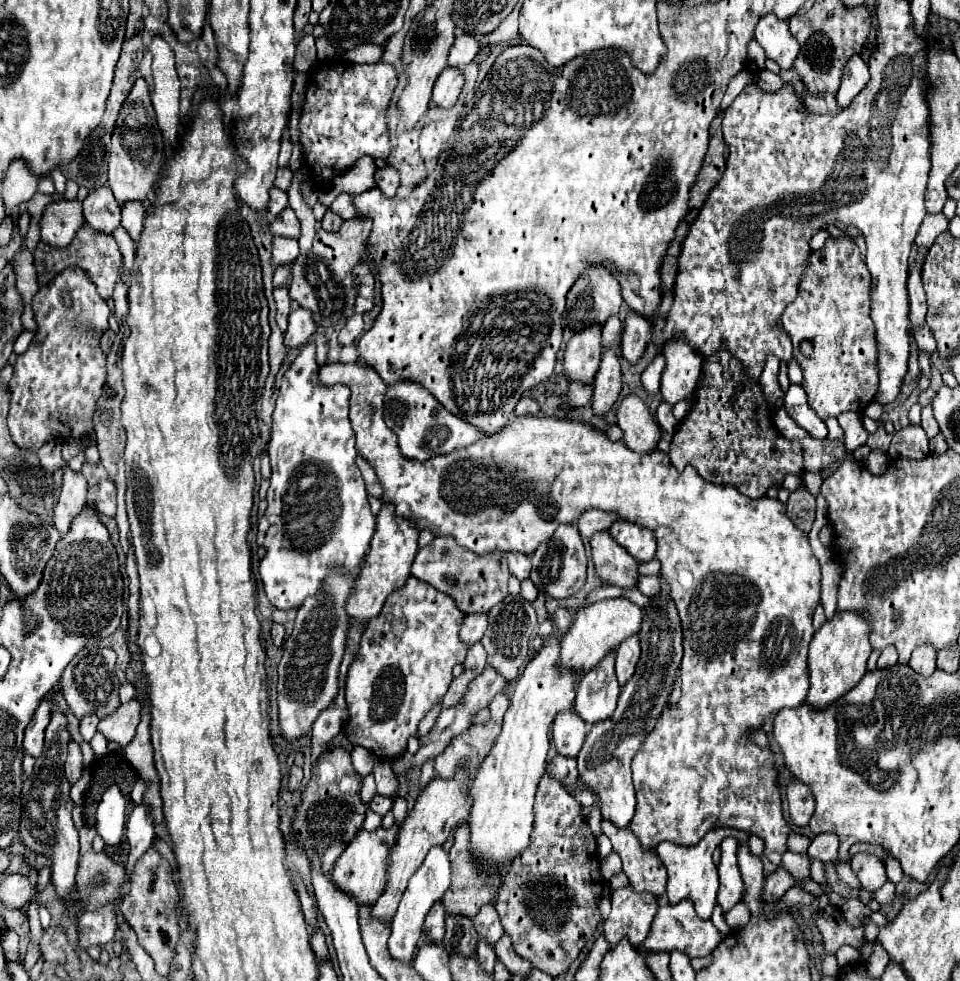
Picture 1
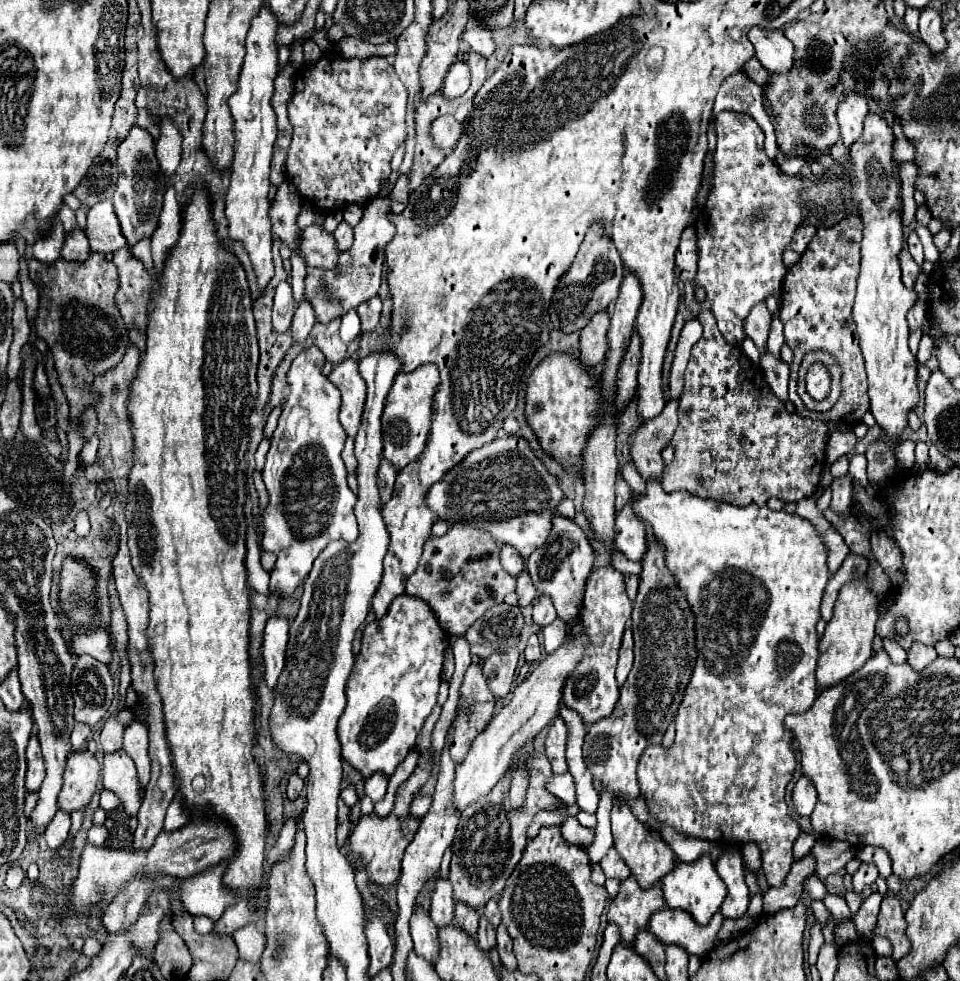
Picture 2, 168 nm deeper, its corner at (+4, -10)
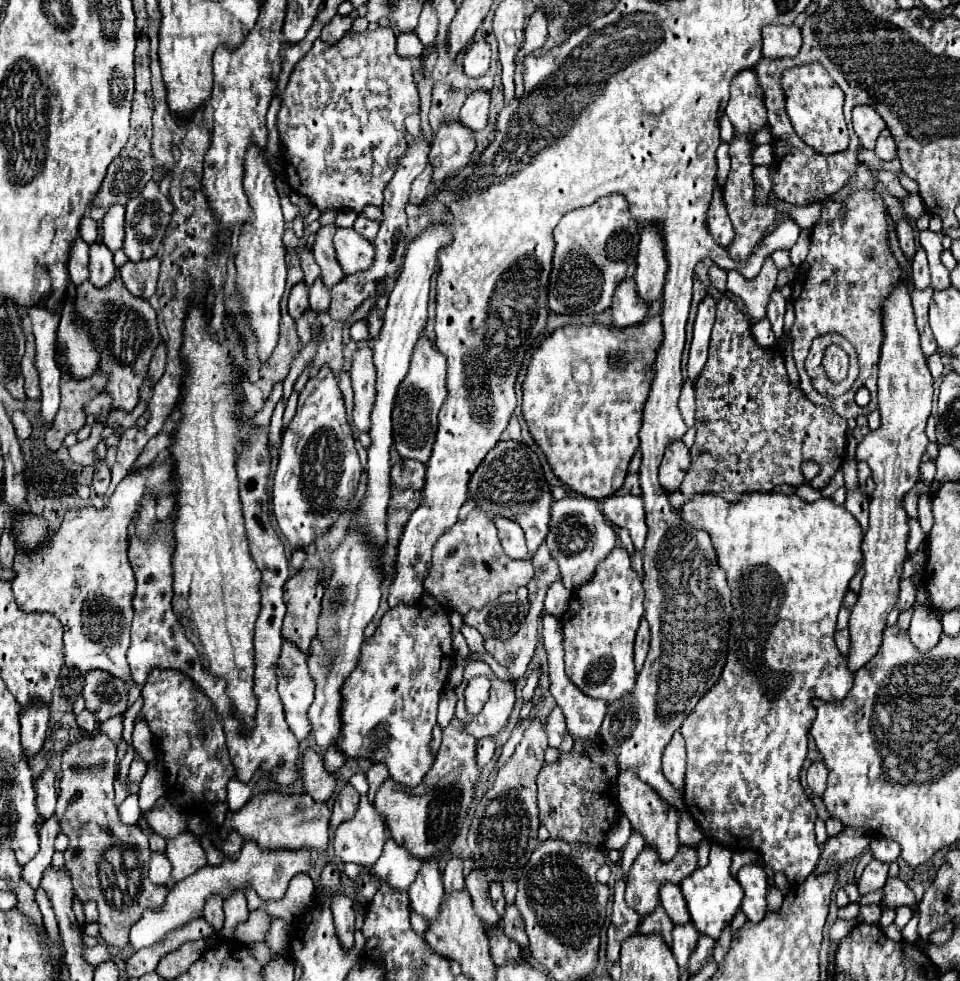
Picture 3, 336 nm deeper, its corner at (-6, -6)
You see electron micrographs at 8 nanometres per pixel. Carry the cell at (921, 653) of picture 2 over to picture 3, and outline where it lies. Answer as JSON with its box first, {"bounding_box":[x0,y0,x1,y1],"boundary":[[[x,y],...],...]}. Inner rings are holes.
{"bounding_box":[909,607,941,651],"boundary":[[[915,607],[911,627],[909,627],[909,635],[911,635],[913,645],[919,651],[931,651],[939,643],[941,623],[933,611],[929,611],[925,607]]]}

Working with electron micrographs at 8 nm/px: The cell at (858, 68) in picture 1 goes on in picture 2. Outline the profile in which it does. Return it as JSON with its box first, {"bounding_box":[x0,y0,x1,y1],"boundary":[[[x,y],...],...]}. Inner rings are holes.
{"bounding_box":[837,93,869,147],"boundary":[[[849,93],[839,103],[837,119],[839,119],[839,127],[841,127],[841,139],[847,147],[859,139],[867,113],[869,113],[867,97],[863,97],[863,95]]]}

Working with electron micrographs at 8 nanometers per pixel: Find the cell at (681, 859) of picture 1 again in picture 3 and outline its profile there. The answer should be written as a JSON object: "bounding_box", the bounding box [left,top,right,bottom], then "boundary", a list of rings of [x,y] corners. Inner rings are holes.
{"bounding_box":[681,845,743,941],"boundary":[[[711,845],[711,857],[707,867],[697,867],[687,879],[683,879],[681,889],[683,897],[687,901],[687,909],[691,915],[691,923],[697,927],[699,933],[713,937],[715,941],[721,937],[721,931],[741,909],[743,901],[743,887],[729,875],[731,865],[731,853],[727,849],[721,849],[719,845]]]}

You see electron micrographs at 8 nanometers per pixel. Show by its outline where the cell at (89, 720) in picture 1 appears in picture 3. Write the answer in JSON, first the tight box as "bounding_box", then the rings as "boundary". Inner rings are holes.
{"bounding_box":[77,709,97,733],"boundary":[[[83,709],[83,711],[77,715],[77,725],[79,725],[83,731],[91,733],[91,731],[95,729],[95,725],[97,725],[97,719],[95,719],[95,715],[93,715],[91,711]]]}

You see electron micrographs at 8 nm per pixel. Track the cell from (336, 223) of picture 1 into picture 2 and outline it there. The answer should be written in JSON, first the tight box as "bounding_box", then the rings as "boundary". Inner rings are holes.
{"bounding_box":[333,221,353,251],"boundary":[[[345,221],[339,223],[339,227],[333,231],[333,237],[335,237],[335,243],[341,251],[345,251],[353,245],[353,229]]]}

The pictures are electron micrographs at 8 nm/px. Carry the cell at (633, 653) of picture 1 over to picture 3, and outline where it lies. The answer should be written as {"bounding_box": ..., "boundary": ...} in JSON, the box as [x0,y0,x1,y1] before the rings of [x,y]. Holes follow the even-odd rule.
{"bounding_box":[635,619,649,673],"boundary":[[[641,619],[641,625],[639,625],[639,631],[637,631],[637,639],[635,639],[635,671],[639,673],[641,667],[643,667],[643,661],[647,657],[647,651],[649,651],[649,625],[645,619]]]}

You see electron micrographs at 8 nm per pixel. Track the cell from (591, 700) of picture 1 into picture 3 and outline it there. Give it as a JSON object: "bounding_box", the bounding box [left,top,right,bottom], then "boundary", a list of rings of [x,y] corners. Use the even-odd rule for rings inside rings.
{"bounding_box":[561,547,641,703],"boundary":[[[615,547],[607,559],[599,563],[591,581],[573,593],[569,609],[561,617],[565,635],[565,671],[585,695],[611,703],[635,687],[633,641],[641,617],[641,577],[631,569],[629,553],[623,547]]]}

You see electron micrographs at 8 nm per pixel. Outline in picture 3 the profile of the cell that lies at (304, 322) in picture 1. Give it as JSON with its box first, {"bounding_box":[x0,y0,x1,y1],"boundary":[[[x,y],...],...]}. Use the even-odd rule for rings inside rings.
{"bounding_box":[309,277,331,313],"boundary":[[[321,277],[315,279],[315,283],[311,285],[309,301],[311,301],[311,309],[313,309],[315,313],[323,313],[323,311],[329,309],[329,301],[331,301],[331,297],[329,297],[329,289],[327,289],[327,285],[323,283]]]}

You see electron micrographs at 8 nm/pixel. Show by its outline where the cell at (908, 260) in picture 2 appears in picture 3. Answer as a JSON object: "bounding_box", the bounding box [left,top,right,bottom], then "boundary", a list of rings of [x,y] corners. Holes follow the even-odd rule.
{"bounding_box":[895,219,915,257],"boundary":[[[899,219],[895,223],[895,231],[897,231],[897,239],[899,239],[899,247],[901,247],[903,255],[913,257],[915,255],[915,231],[913,231],[911,223],[907,219]]]}

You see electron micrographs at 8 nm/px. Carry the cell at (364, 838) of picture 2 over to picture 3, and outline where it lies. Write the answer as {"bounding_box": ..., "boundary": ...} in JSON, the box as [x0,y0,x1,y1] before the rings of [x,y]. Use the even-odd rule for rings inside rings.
{"bounding_box":[375,717,481,859],"boundary":[[[453,717],[443,729],[439,755],[423,783],[417,787],[403,787],[401,783],[385,779],[377,791],[375,809],[387,817],[385,825],[391,831],[391,837],[403,845],[411,857],[429,859],[437,853],[443,853],[463,829],[471,801],[475,797],[479,775],[481,769],[477,767],[477,739],[467,735],[467,731],[463,731],[463,723]]]}

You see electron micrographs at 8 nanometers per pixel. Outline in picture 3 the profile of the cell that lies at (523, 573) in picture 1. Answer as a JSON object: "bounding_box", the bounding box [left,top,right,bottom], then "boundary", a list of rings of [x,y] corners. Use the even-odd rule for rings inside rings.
{"bounding_box":[493,515,529,559],"boundary":[[[495,515],[493,523],[495,523],[497,531],[499,531],[499,541],[501,541],[503,551],[511,559],[527,559],[529,555],[527,555],[527,547],[525,547],[523,529],[515,521],[505,519],[501,515]]]}

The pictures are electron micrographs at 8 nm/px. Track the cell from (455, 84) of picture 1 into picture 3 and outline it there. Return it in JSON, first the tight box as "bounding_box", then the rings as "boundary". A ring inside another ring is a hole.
{"bounding_box":[463,37,491,77],"boundary":[[[479,37],[465,51],[465,57],[463,57],[465,73],[469,77],[481,77],[489,69],[489,61],[491,61],[491,47],[483,37]]]}

